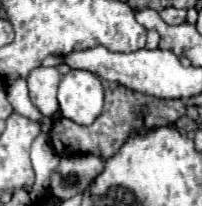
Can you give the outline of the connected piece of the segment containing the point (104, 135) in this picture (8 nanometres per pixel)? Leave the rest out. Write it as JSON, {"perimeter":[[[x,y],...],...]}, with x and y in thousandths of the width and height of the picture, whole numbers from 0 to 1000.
{"perimeter":[[[574,417],[564,437],[525,447],[525,495],[515,495],[515,544],[475,573],[465,602],[446,612],[396,612],[317,563],[277,573],[257,631],[248,631],[248,689],[277,748],[297,757],[356,757],[356,748],[475,748],[495,767],[545,767],[564,757],[604,699],[653,660],[663,641],[723,641],[723,631],[772,631],[792,612],[851,612],[891,563],[921,553],[921,515],[901,485],[812,485],[772,466],[733,466],[703,447],[663,447],[624,417]]]}

